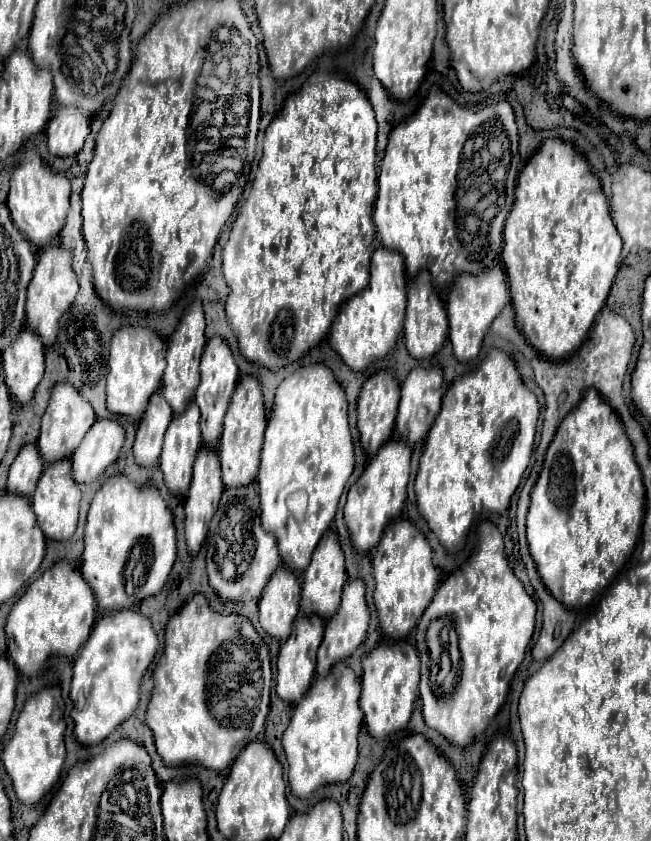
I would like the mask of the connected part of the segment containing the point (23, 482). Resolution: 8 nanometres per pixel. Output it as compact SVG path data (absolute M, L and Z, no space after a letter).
M27 444L15 462L11 464L9 470L9 480L7 480L7 490L25 498L31 498L37 482L43 472L43 460L39 460L39 452L35 452L35 444Z

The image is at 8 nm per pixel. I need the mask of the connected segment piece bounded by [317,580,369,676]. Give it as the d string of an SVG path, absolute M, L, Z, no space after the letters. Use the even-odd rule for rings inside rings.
M349 580L343 588L343 600L339 612L325 626L325 636L317 654L317 676L327 676L333 664L347 660L357 650L357 646L365 640L367 628L369 628L369 610L365 602L365 584L363 580Z

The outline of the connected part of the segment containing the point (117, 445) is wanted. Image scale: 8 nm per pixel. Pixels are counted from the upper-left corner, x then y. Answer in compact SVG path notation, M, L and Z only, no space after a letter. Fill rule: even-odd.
M97 420L75 454L73 462L73 478L79 484L95 482L119 456L125 440L125 430L115 420Z

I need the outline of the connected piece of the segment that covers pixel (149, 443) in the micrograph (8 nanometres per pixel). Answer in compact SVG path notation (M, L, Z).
M155 392L149 400L149 408L147 408L143 420L139 422L137 438L133 444L135 462L139 466L147 468L147 466L155 466L159 462L163 436L165 436L165 430L171 420L173 420L171 406L167 404L167 400L163 400L161 392Z

